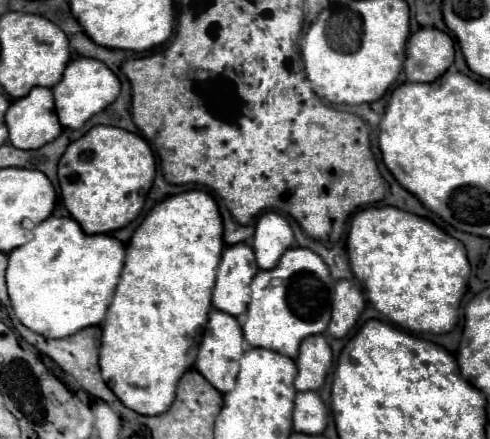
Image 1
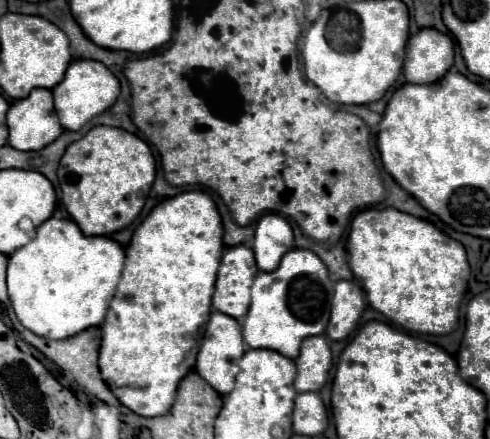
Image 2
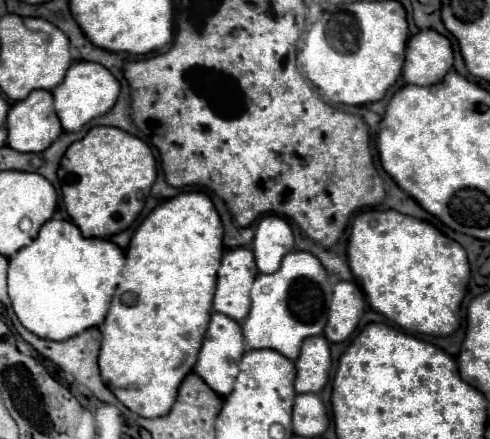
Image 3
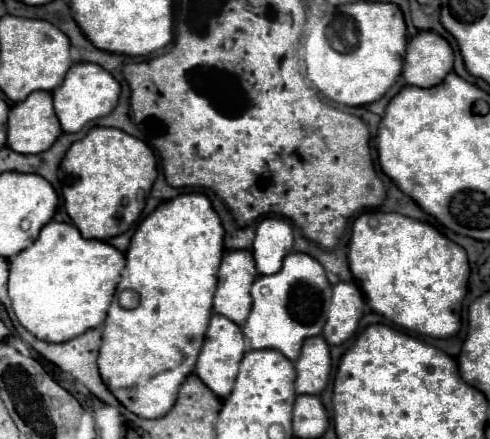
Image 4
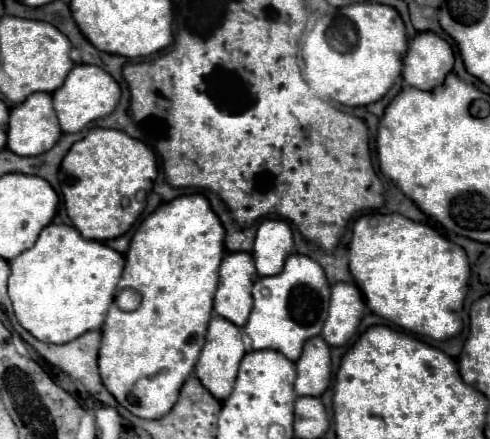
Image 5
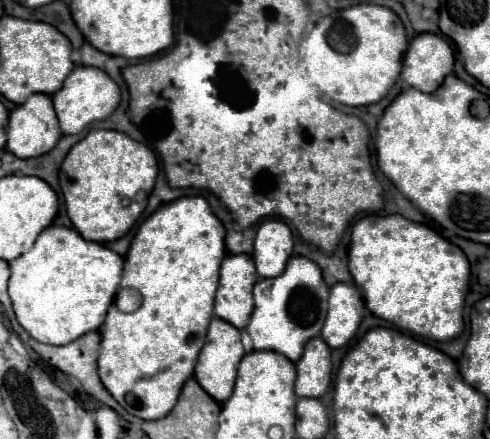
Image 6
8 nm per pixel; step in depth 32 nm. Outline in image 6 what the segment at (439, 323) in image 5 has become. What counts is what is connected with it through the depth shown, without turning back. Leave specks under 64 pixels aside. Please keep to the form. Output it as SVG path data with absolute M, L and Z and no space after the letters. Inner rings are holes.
M368 214L360 218L352 228L348 259L350 274L356 288L360 288L362 292L366 308L378 318L392 322L404 332L432 338L438 342L456 338L462 332L464 296L470 289L470 263L462 248L442 238L436 230L428 228L426 224L416 224L400 214Z

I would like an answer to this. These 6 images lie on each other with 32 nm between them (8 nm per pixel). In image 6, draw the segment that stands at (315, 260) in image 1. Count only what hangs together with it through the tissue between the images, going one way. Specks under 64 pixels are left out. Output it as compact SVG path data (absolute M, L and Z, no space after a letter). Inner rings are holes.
M292 256L280 276L258 280L254 284L254 312L250 316L248 326L244 328L254 342L254 350L274 350L284 354L288 360L296 362L302 356L304 344L312 336L318 336L320 328L324 326L324 316L328 312L328 292L330 288L324 282L320 266L306 256Z

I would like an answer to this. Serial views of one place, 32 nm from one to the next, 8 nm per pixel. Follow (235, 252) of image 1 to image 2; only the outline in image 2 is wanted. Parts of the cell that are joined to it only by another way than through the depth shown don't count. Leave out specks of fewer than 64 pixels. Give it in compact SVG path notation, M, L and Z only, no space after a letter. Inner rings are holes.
M238 244L224 250L212 306L232 318L242 318L250 304L250 286L258 274L252 248Z

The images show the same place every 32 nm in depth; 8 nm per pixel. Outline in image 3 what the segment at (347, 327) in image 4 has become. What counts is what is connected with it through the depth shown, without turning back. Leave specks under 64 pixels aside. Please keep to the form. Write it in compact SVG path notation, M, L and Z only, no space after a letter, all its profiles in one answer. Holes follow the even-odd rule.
M338 282L334 286L334 298L330 302L330 316L324 336L330 342L344 342L358 326L364 306L364 292L356 282Z

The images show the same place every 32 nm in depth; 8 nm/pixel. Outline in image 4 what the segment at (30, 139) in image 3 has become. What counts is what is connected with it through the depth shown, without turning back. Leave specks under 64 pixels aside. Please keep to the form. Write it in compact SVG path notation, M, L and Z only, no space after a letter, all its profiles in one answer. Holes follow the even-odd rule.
M32 92L24 102L12 106L8 115L8 148L18 154L40 154L48 150L62 128L52 108L50 92Z

